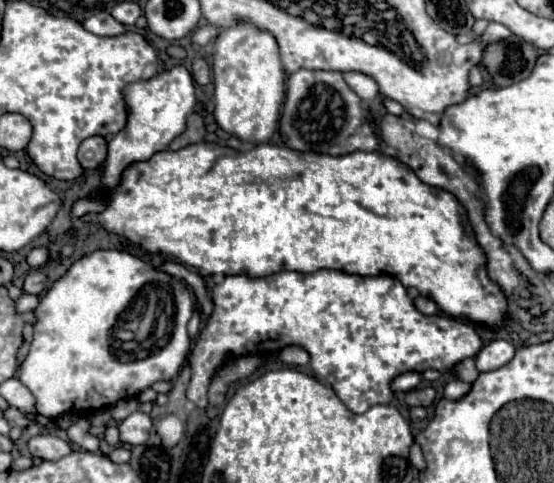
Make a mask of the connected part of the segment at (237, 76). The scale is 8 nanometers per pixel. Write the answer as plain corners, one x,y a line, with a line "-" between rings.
243,25
243,27
231,27
225,29
217,41
215,41
215,57
213,57
213,81
215,81
215,121
217,125
227,131
229,135
235,135
241,141
247,143
263,143
269,141
271,135
277,129
279,123
279,107
283,103
283,65
279,59
277,43
271,33
259,31
253,25

